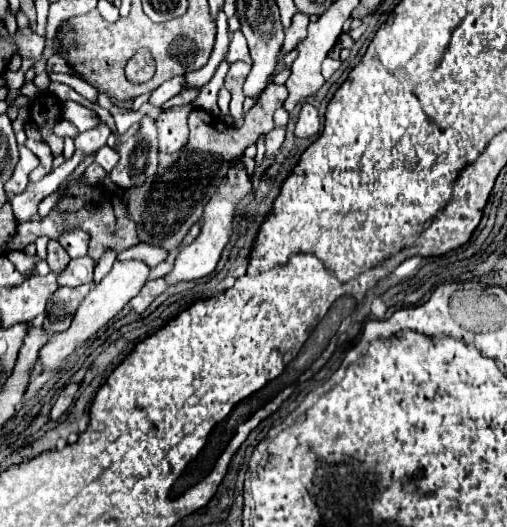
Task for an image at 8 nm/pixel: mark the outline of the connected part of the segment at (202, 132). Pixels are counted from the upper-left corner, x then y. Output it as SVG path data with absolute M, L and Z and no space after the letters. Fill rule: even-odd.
M267 84L259 102L247 112L245 122L239 126L229 126L211 116L205 110L195 108L189 116L189 142L183 150L175 154L159 152L159 168L157 172L145 180L141 188L131 188L125 192L123 200L129 210L129 218L137 224L137 238L143 244L165 248L167 252L181 246L183 236L189 228L201 218L205 202L215 194L217 184L227 172L227 164L235 160L247 146L255 144L261 134L267 134L275 128L273 112L283 106L287 98L287 88L277 84ZM181 188L181 192L177 192Z

